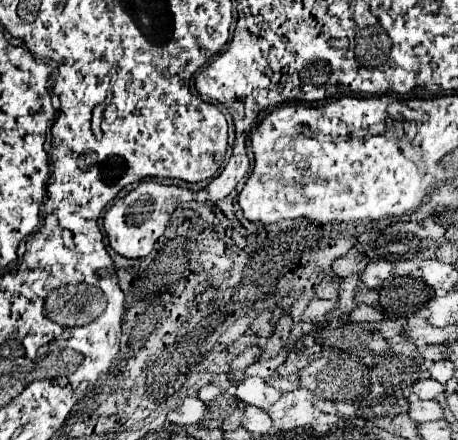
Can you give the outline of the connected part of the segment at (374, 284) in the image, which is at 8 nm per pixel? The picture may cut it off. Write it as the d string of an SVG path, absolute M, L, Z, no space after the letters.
M370 262L362 274L360 274L360 282L368 288L378 288L382 286L388 278L392 276L392 264L390 262Z

